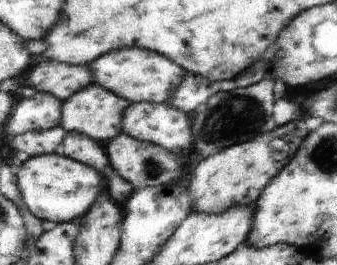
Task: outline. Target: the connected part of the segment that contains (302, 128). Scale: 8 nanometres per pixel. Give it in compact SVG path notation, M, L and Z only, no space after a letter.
M304 118L278 125L271 132L265 132L253 140L224 148L207 156L197 164L191 179L191 196L194 197L194 211L207 214L223 214L234 206L257 203L262 192L283 168L294 158L305 142L307 126Z

